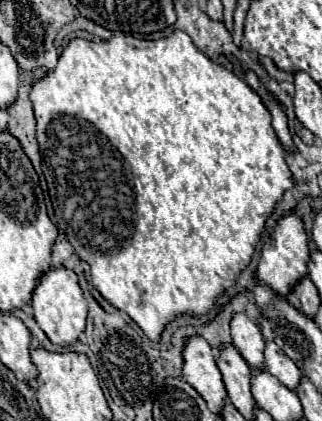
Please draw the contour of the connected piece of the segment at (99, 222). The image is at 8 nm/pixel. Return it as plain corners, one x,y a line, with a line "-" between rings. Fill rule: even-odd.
175,30
171,36
157,40
133,38
131,34
113,36
109,40
73,38
61,52
55,70
47,72
43,78
37,78
31,84
29,98
33,102
37,118
37,142
43,156
43,174
55,208
57,228
65,232
67,240
75,246
77,256
89,262
93,286
115,308
127,312
153,342
161,338
163,328
175,316
183,312
189,312
191,316
207,314
213,308
215,298
227,286
231,286
239,272
249,264
267,216
283,196
283,192
287,188
293,188
291,172
283,158
285,150
271,126
271,114
259,94
229,68
213,62
203,52
199,52
185,32

